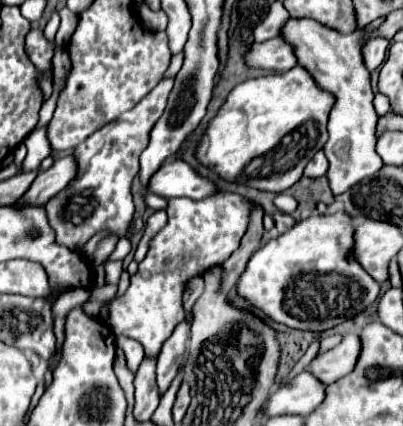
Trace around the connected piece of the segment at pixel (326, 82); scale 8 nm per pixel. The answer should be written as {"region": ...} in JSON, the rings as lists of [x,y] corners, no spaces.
{"region":[[[288,18],[280,30],[280,38],[294,48],[298,64],[304,66],[314,76],[320,88],[336,96],[336,104],[330,112],[330,122],[328,122],[330,138],[328,144],[324,146],[324,154],[330,162],[326,176],[330,180],[330,188],[334,194],[346,192],[362,178],[376,174],[384,166],[382,158],[374,150],[376,146],[374,132],[376,132],[378,114],[374,112],[372,106],[374,92],[370,86],[370,70],[364,66],[364,58],[362,58],[364,36],[370,30],[376,30],[382,22],[384,18],[372,22],[364,30],[342,34],[338,30],[322,26],[312,18]]]}

